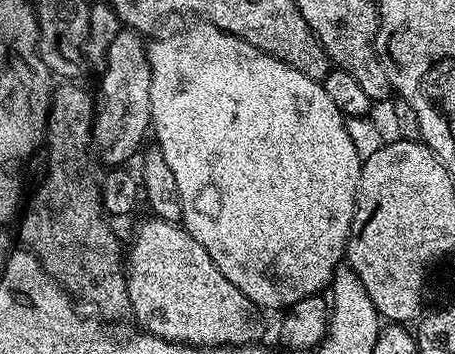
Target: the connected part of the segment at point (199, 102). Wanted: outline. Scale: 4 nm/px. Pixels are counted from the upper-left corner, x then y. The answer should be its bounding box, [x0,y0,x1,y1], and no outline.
[147,23,361,311]

